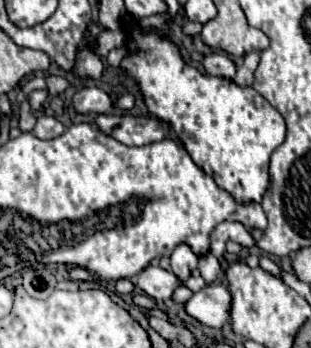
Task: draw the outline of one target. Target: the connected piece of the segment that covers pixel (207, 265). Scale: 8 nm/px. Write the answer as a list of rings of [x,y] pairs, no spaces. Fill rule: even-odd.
[[[208,253],[208,255],[202,255],[202,257],[200,257],[200,261],[198,261],[198,271],[200,271],[202,279],[210,285],[210,283],[218,281],[218,277],[220,277],[220,273],[222,273],[222,267],[220,267],[218,259],[216,259],[212,253]]]

